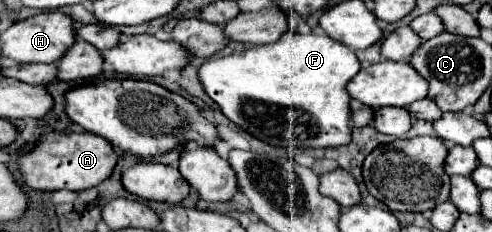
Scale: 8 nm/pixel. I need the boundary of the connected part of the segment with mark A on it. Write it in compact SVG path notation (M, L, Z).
M47 133L41 137L41 143L35 147L35 151L19 159L19 173L25 185L31 189L83 191L105 181L113 173L117 159L119 151L107 139L95 133Z

